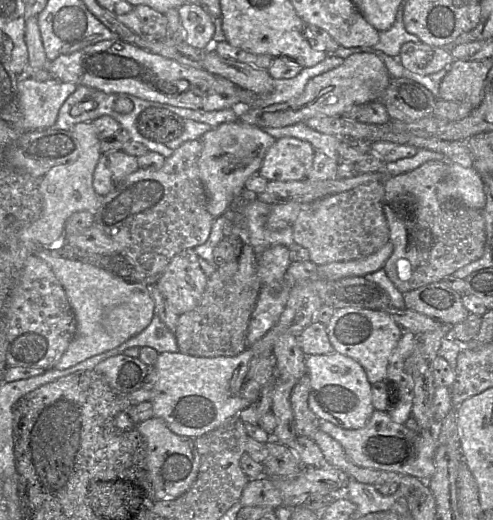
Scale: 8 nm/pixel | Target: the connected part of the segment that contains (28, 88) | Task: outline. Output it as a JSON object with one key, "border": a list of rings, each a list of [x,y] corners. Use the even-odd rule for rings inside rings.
{"border":[[[19,77],[17,88],[23,129],[33,131],[50,128],[57,120],[60,107],[77,87],[70,82],[41,82],[31,77]]]}

